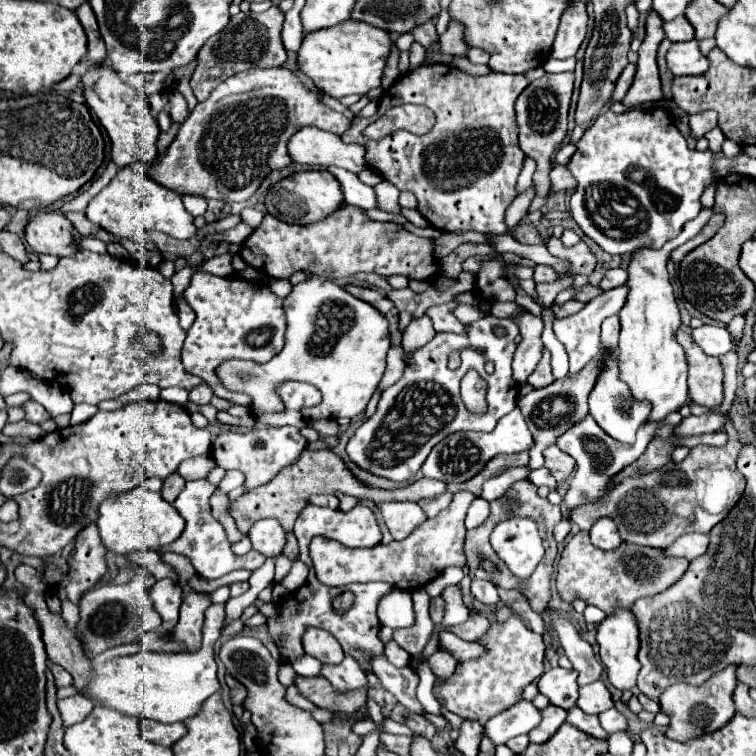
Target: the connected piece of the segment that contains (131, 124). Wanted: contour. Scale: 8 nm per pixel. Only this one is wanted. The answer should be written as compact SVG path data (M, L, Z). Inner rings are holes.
M104 64L98 70L84 72L82 82L86 86L84 88L86 106L100 120L100 124L104 126L104 130L110 136L110 142L112 142L110 154L112 154L114 164L118 168L124 168L134 162L156 162L156 158L158 158L156 144L158 144L160 128L158 128L154 116L150 114L150 104L142 92L142 88L122 82L120 76L114 70L110 70L108 64Z

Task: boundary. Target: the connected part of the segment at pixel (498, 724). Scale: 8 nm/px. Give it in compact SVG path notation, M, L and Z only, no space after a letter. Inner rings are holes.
M518 702L504 710L502 714L490 718L484 724L482 736L488 736L492 742L506 744L510 738L518 734L528 734L534 726L538 726L540 710L532 706L532 702Z

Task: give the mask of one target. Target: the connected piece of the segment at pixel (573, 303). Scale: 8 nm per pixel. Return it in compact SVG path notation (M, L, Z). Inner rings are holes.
M572 299L566 302L564 306L560 306L560 308L554 308L554 314L556 314L558 318L566 318L566 316L572 316L572 314L576 314L576 312L578 312L582 306L584 306L584 302Z

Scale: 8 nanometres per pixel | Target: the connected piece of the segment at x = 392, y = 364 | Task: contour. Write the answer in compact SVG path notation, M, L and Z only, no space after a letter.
M392 346L390 352L388 352L388 368L384 372L384 378L380 382L382 388L388 388L392 386L394 382L398 382L398 378L402 376L402 370L404 370L404 360L402 360L402 348L400 346Z

